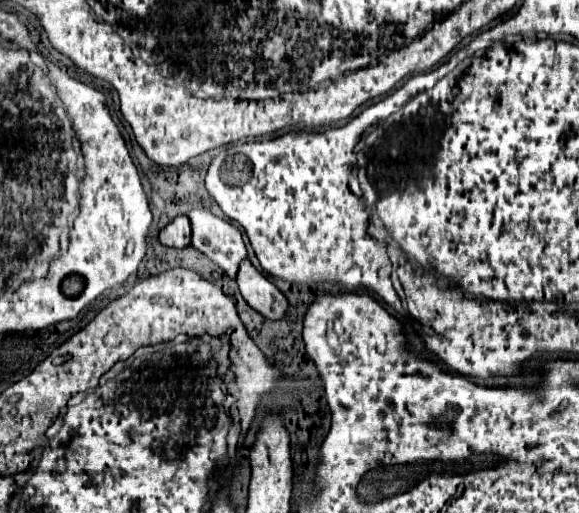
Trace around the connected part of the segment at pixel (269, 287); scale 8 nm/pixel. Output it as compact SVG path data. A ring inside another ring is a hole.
M244 261L236 279L246 303L266 319L280 321L288 313L288 299L250 261Z

